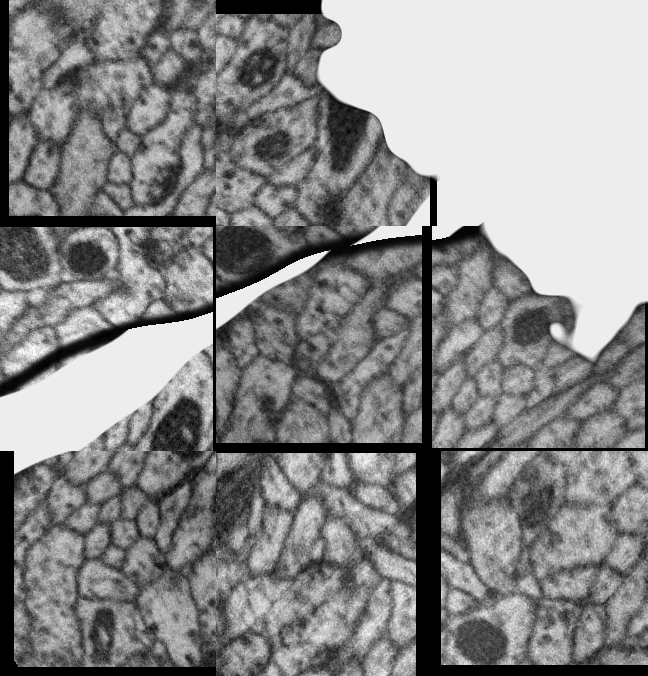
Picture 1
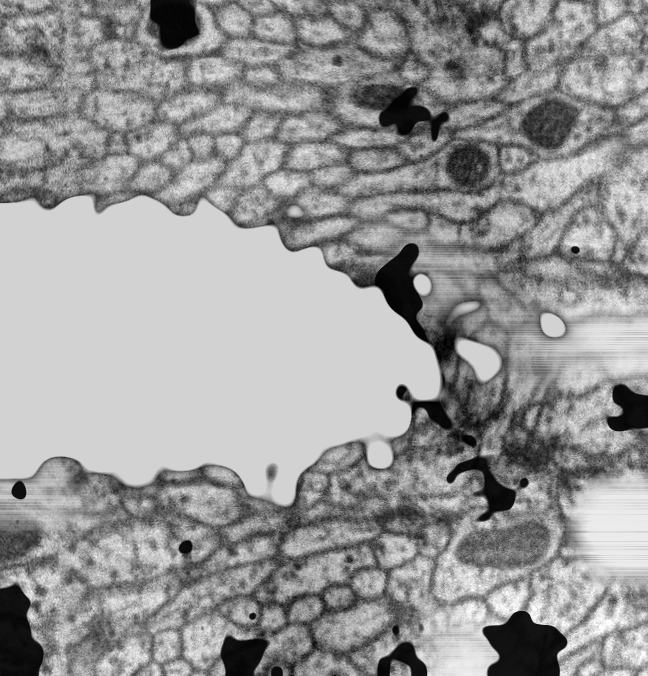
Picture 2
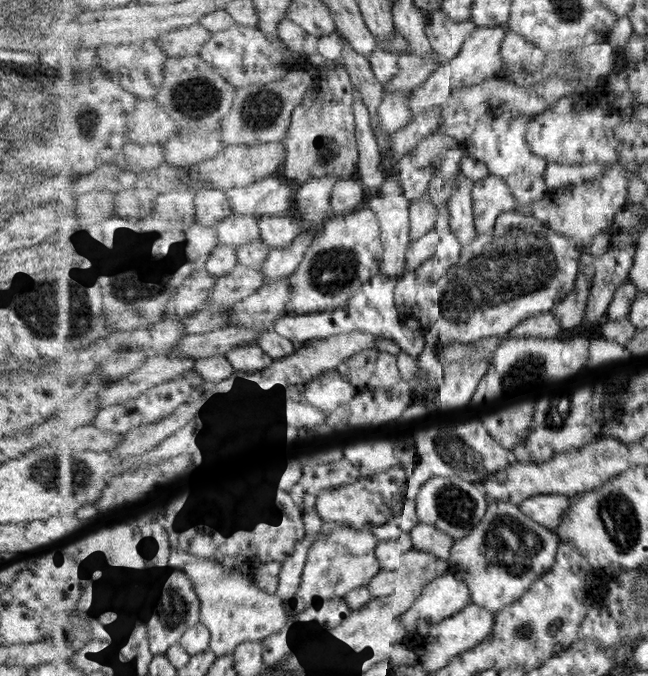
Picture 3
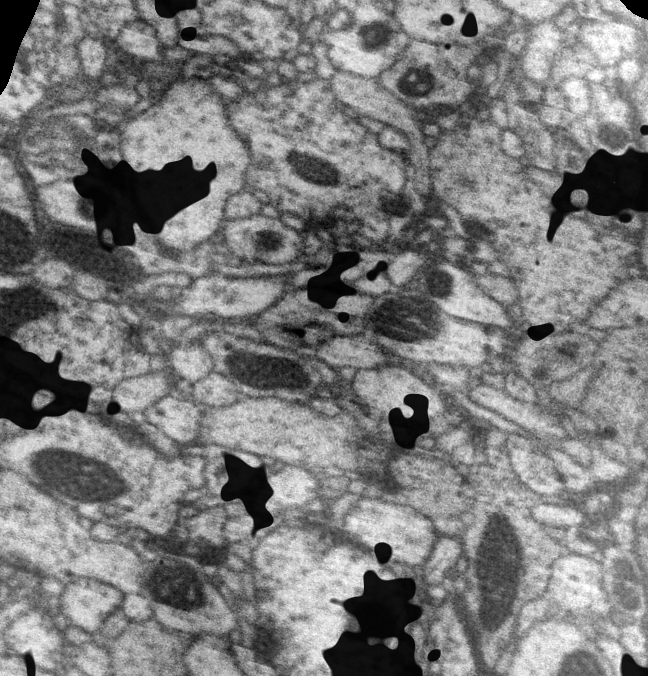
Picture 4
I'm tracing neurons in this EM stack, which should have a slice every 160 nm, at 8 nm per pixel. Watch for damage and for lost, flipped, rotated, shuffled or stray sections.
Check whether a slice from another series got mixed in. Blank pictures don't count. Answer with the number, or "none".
4

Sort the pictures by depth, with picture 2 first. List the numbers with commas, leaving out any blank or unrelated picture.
2, 1, 3

